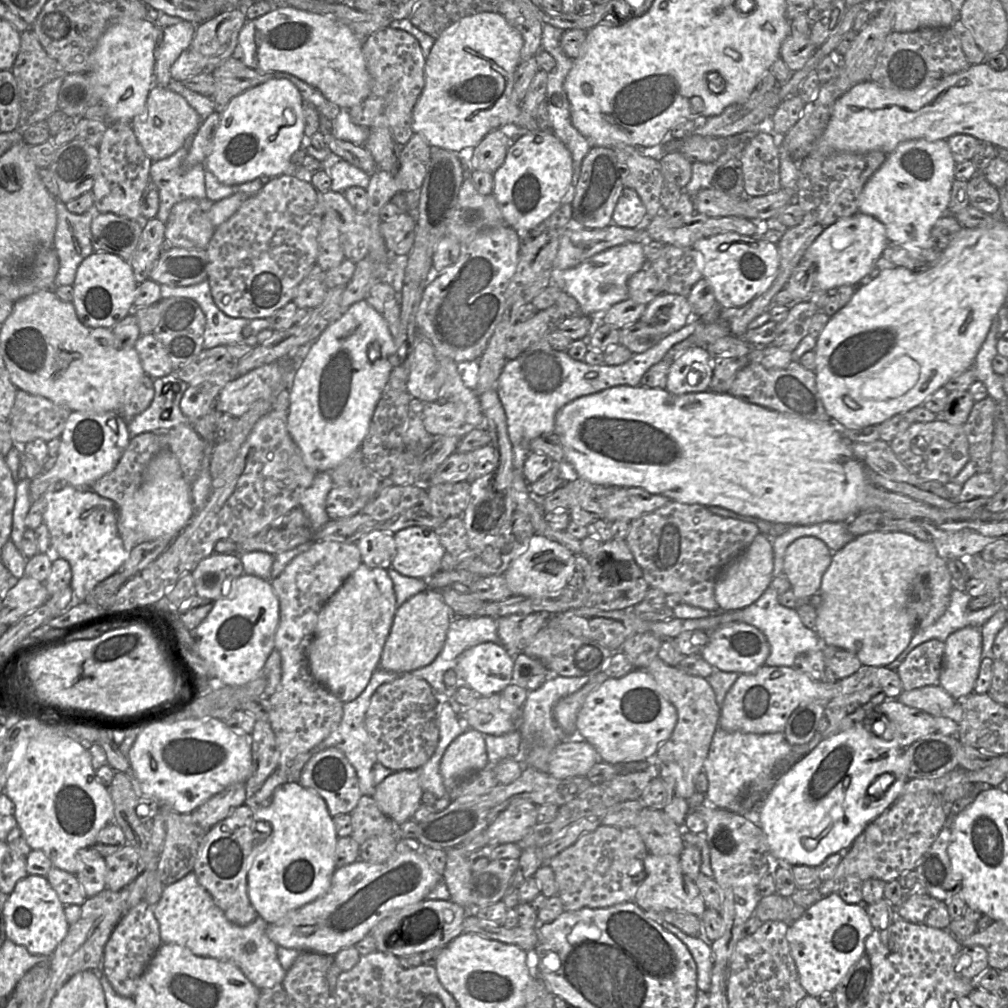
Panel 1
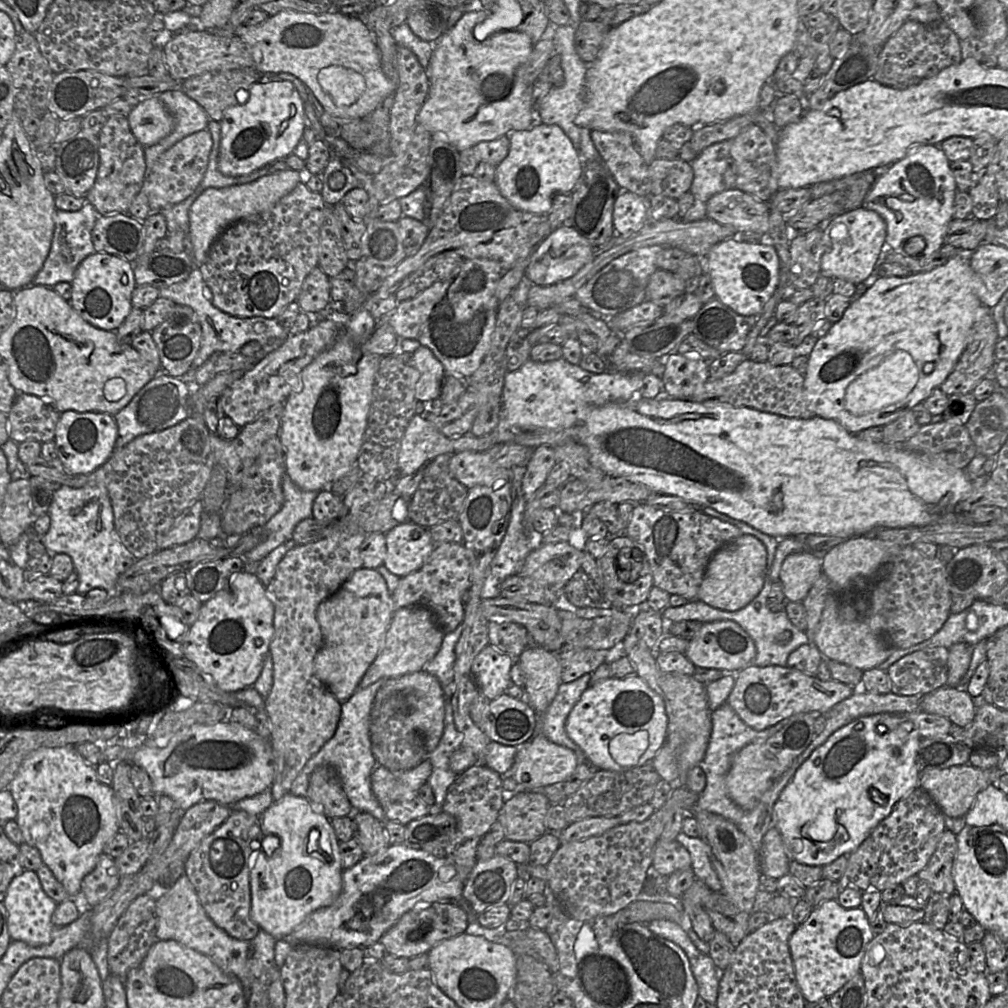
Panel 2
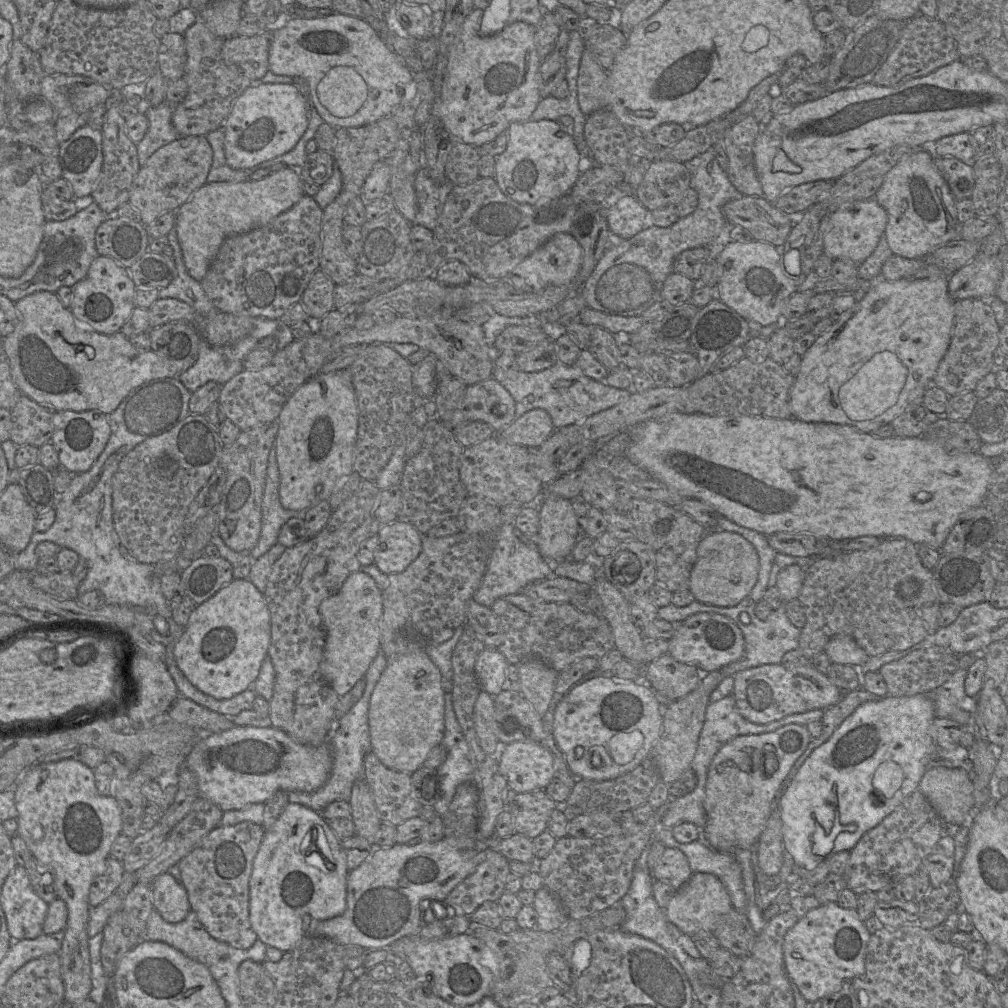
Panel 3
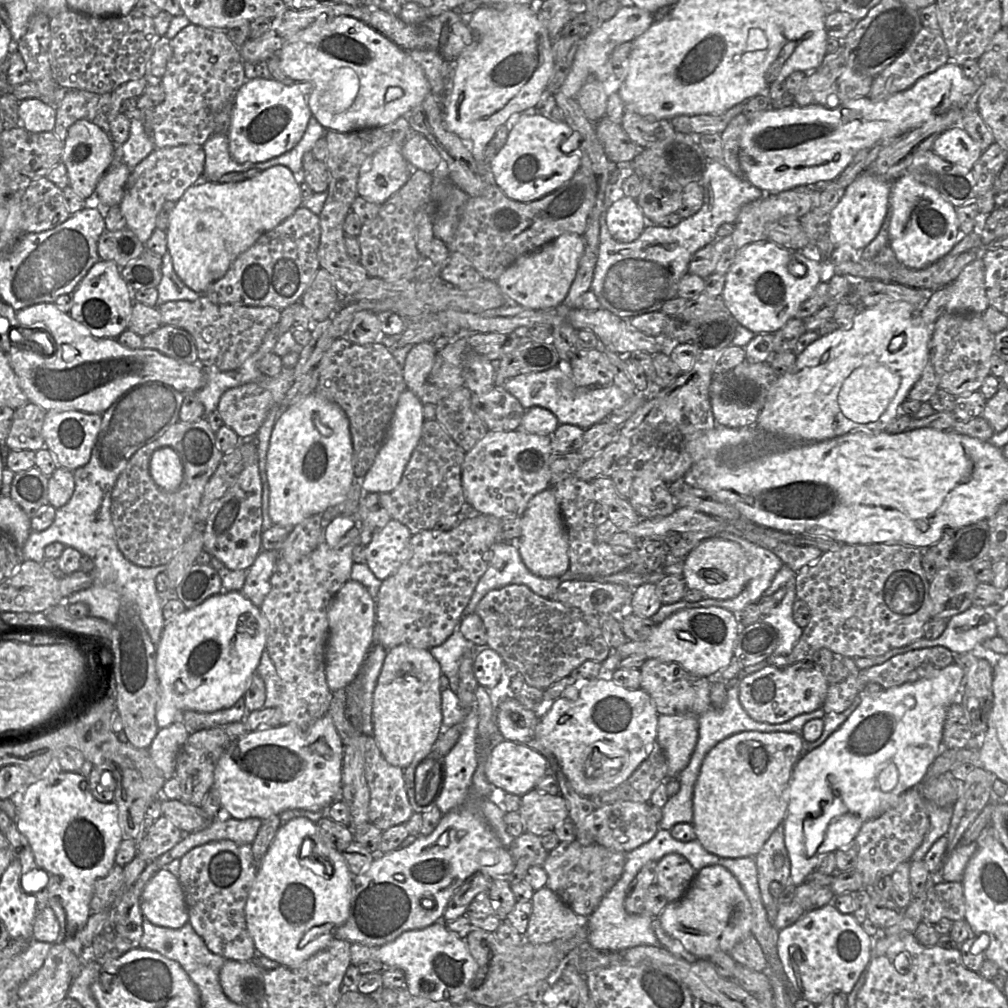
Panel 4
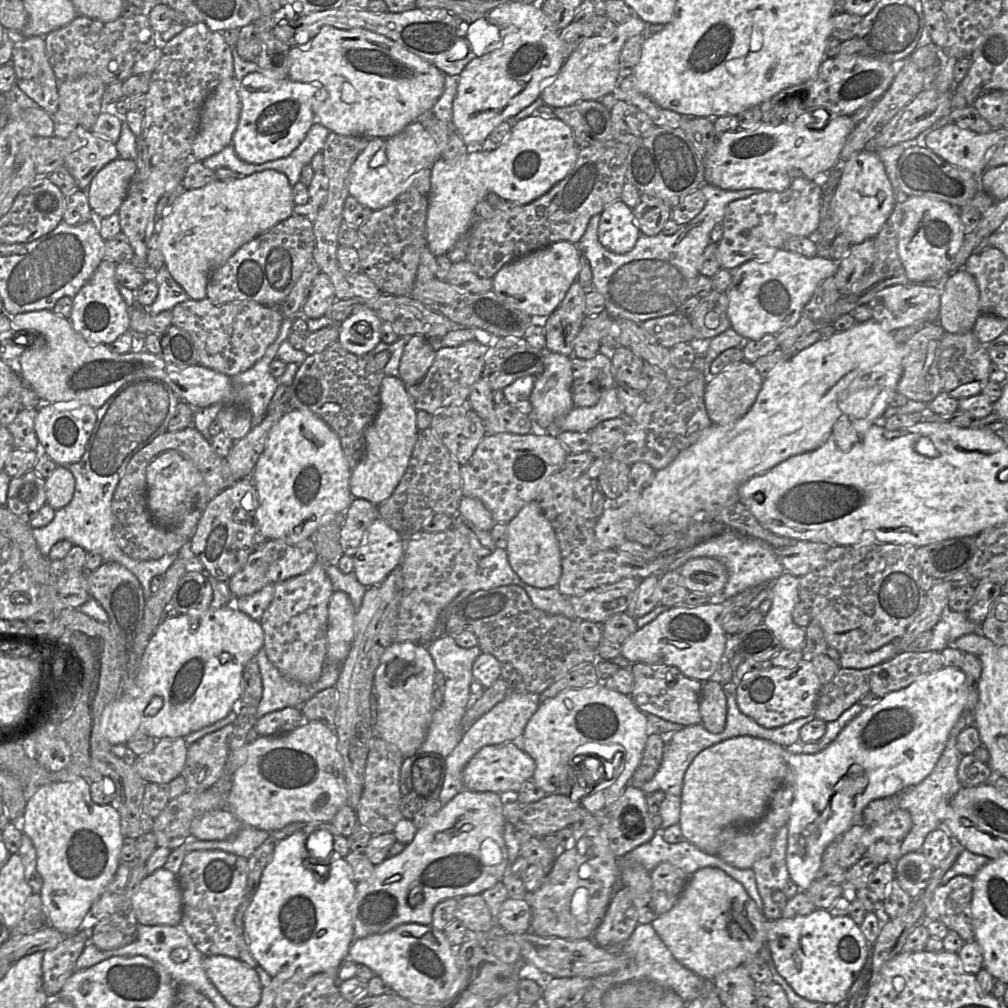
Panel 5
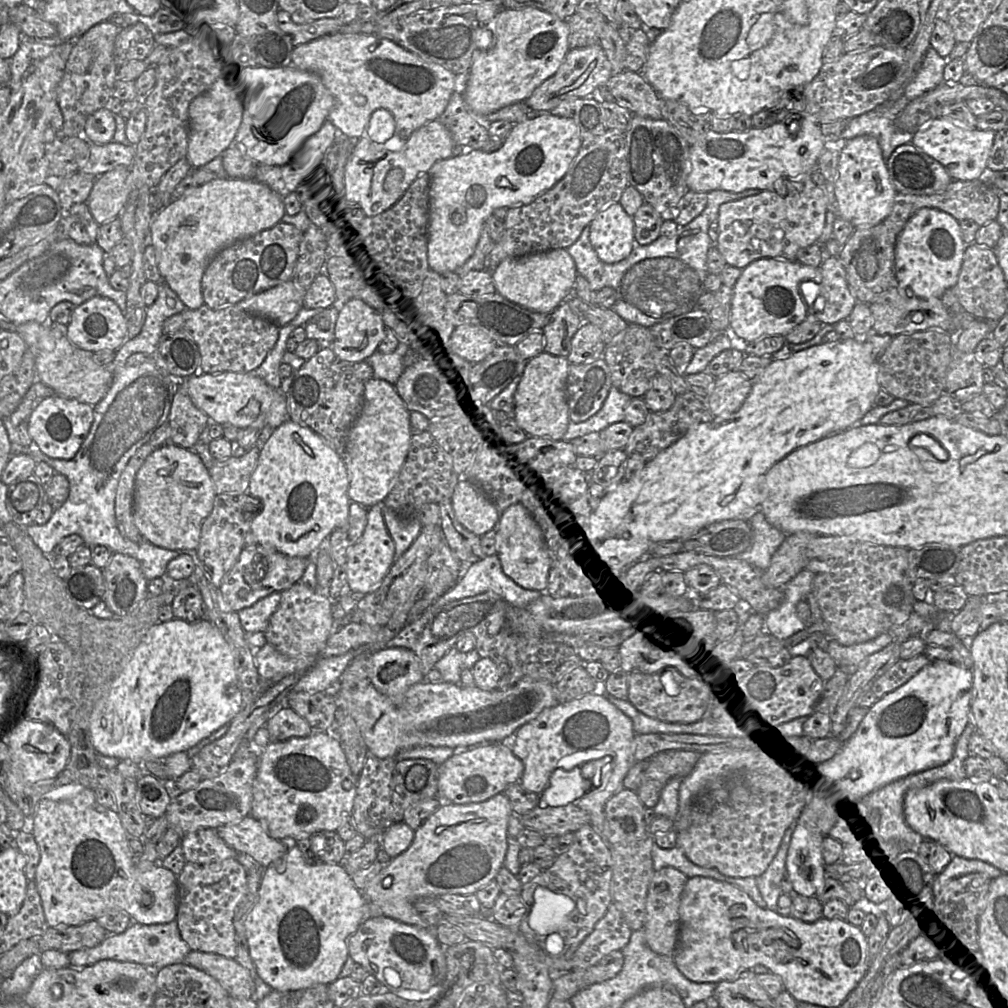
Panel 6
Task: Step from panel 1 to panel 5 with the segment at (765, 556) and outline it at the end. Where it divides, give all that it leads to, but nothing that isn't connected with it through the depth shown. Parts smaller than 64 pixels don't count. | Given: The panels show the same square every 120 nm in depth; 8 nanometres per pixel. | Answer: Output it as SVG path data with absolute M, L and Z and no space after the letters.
M714 558L690 559L678 571L687 590L699 594L721 594L728 580L726 567Z

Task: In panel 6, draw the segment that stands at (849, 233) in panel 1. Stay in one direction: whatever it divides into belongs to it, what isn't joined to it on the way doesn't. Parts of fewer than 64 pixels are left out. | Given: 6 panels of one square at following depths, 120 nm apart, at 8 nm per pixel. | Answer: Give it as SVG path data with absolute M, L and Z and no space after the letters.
M862 135L847 140L841 151L835 182L838 216L855 228L875 226L888 217L897 193L877 139L870 135Z

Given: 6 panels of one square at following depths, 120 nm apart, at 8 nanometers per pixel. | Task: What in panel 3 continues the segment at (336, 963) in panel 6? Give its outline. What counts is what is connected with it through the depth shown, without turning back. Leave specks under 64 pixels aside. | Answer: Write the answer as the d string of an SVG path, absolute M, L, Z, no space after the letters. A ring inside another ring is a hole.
M289 802L276 822L264 830L253 861L249 880L249 920L257 938L267 947L287 952L306 937L315 936L315 929L320 922L339 916L345 911L348 874L341 841L329 827L324 816L301 804ZM314 851L319 852L325 859L328 872L322 872L305 862L305 856Z

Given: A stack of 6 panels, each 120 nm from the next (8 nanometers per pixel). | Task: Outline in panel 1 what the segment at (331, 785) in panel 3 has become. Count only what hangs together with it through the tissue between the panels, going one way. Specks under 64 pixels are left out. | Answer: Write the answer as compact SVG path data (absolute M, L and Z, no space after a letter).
M377 668L367 684L366 688L354 700L343 703L343 714L340 723L331 731L331 733L322 740L318 745L305 753L298 754L289 764L287 768L288 781L299 782L301 771L305 763L314 754L329 748L336 747L341 750L350 764L354 767L358 782L359 789L362 795L369 795L372 797L375 790L375 783L373 781L372 768L377 762L375 751L371 745L369 735L366 730L366 711L369 707L371 697L375 690L383 683L388 683L399 677L401 674L392 671L386 671L382 668Z

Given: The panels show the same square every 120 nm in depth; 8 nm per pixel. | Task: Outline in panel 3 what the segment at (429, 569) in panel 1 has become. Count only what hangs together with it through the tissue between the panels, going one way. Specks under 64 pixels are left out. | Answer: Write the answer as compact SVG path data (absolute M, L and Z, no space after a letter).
M395 520L377 533L373 564L386 575L406 569L419 555L422 534L411 524Z

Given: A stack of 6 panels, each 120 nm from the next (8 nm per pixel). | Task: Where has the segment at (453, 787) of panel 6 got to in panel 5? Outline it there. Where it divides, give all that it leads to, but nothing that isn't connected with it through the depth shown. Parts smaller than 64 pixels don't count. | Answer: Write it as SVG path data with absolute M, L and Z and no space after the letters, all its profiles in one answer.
M505 742L484 746L467 763L463 770L464 788L474 792L495 792L504 796L515 795L523 783L532 779L535 761L526 753L519 742Z

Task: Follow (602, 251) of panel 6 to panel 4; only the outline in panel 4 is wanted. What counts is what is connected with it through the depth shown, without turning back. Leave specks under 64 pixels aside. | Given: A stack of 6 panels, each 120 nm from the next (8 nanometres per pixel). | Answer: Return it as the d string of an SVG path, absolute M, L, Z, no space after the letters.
M624 196L613 202L605 215L606 226L618 242L636 240L645 228L645 216L636 199Z

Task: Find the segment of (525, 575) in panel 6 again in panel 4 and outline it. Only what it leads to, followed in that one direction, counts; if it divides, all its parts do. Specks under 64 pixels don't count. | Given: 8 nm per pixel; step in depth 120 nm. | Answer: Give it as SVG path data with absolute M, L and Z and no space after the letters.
M551 487L537 493L528 502L521 516L517 548L525 566L538 577L560 577L569 569L567 531Z

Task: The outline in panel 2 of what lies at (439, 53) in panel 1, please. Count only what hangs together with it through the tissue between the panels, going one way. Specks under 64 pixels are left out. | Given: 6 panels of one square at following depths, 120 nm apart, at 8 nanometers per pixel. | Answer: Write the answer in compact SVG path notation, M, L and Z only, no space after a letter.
M486 8L474 10L465 13L462 18L435 42L430 62L426 68L427 76L429 79L429 92L428 95L417 115L417 123L422 124L432 135L440 135L445 137L446 141L452 144L459 152L471 148L483 141L490 141L499 138L510 130L526 130L533 125L533 107L532 107L532 87L526 82L526 63L533 50L533 41L528 34L518 30L501 30L492 34L489 38L483 41L478 41L475 38L475 27L487 19L490 11Z

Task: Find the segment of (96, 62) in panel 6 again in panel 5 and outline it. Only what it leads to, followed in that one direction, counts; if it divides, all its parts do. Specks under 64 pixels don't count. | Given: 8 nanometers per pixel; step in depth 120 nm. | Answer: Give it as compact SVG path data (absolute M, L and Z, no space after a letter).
M91 75L59 83L58 110L52 116L54 135L67 139L79 126L91 130L104 110L102 96L106 86Z

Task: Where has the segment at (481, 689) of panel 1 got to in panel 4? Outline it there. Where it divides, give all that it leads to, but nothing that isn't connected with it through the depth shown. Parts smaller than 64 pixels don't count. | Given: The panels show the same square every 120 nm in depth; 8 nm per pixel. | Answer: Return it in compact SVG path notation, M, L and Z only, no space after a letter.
M478 647L474 656L473 671L479 685L491 690L495 688L502 677L504 661L493 649Z

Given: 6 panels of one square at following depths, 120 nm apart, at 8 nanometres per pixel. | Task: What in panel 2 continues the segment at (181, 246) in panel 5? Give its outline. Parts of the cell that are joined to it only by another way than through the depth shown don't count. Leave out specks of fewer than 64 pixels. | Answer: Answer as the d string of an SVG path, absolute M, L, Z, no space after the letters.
M288 169L265 175L253 182L224 188L207 188L193 202L189 210L188 238L192 247L193 263L198 268L216 238L231 224L249 217L269 213L285 195L301 182L299 171Z

